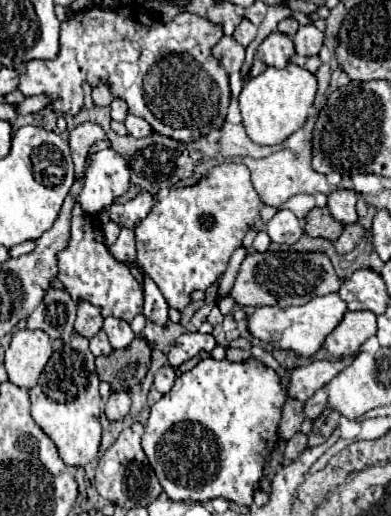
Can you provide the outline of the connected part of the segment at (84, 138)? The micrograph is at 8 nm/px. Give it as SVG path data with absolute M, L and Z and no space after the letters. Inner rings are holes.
M84 122L84 124L78 124L74 130L70 130L68 144L70 144L72 160L76 166L76 176L82 176L86 154L90 150L90 146L98 140L106 140L106 132L96 122Z

